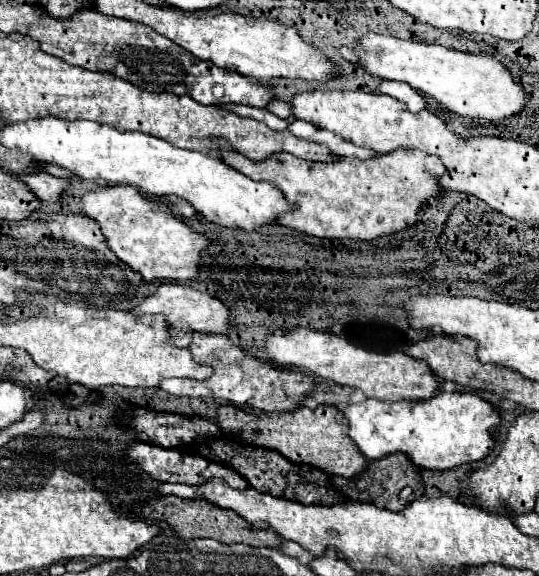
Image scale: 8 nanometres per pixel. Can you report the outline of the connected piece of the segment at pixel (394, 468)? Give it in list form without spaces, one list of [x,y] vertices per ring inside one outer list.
[[[390,454],[382,460],[374,460],[368,464],[368,468],[362,474],[354,478],[336,478],[334,486],[340,488],[344,494],[348,494],[348,498],[352,500],[376,504],[392,512],[406,508],[410,502],[414,502],[424,494],[424,482],[420,478],[420,472],[410,462],[410,458],[406,458],[406,454]]]

